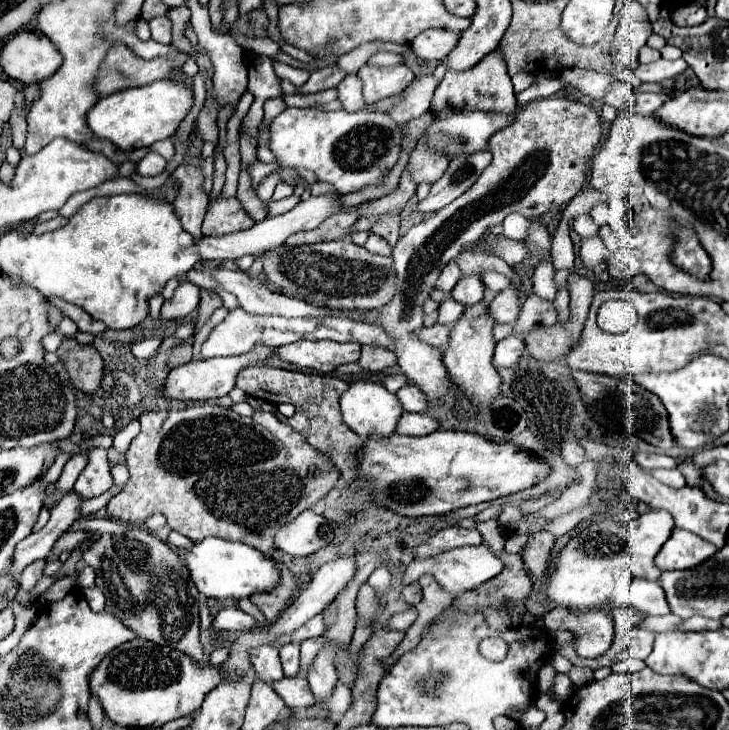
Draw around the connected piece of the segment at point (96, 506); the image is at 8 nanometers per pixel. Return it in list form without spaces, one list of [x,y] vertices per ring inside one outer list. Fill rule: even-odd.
[[[113,485],[108,491],[98,497],[86,499],[82,502],[80,515],[87,516],[95,514],[100,509],[104,508],[108,502],[119,492],[121,489]]]

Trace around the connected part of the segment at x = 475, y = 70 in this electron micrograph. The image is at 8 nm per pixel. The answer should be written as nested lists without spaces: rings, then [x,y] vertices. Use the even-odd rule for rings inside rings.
[[[498,49],[488,53],[478,65],[474,65],[468,71],[462,73],[450,71],[444,75],[444,79],[436,87],[432,109],[444,113],[446,107],[450,107],[450,111],[502,111],[508,115],[516,109],[516,97],[512,91],[508,67],[504,65],[504,57]]]

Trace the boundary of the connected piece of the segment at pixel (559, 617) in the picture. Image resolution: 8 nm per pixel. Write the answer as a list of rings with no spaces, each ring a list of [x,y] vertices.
[[[556,607],[544,615],[544,623],[548,629],[576,631],[574,647],[580,657],[598,657],[612,645],[614,627],[606,609],[584,609],[576,613],[568,607]]]

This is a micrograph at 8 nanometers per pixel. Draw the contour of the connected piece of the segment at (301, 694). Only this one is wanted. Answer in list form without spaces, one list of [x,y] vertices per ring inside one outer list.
[[[284,677],[274,683],[274,691],[284,699],[286,707],[296,707],[296,709],[306,709],[316,703],[308,679],[304,677]]]

